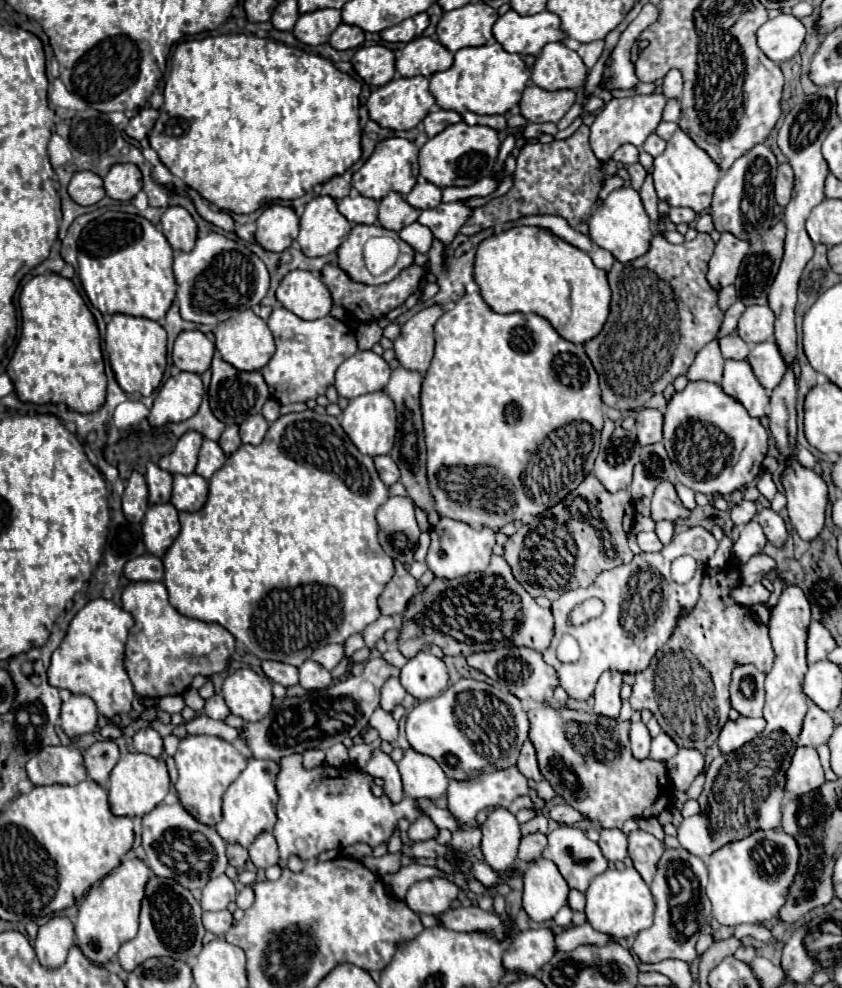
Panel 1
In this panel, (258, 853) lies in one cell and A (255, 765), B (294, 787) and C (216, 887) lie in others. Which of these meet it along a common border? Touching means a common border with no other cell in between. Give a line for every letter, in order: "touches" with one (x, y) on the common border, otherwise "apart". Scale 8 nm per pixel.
A: touches (257, 836)
B: touches (276, 843)
C: apart

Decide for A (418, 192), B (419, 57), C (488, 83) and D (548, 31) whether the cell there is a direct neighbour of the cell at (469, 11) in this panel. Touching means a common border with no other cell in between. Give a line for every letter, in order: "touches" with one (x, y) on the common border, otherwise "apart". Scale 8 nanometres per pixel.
A: apart
B: touches (444, 46)
C: touches (473, 46)
D: touches (492, 26)

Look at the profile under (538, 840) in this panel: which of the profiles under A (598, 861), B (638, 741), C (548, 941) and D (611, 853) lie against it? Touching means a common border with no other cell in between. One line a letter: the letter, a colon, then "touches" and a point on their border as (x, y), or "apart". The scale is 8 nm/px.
A: touches (545, 845)
B: apart
C: apart
D: apart

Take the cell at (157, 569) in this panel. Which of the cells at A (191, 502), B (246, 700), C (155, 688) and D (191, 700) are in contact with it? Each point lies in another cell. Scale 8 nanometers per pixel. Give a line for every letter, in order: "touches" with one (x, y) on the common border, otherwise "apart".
A: apart
B: apart
C: touches (146, 580)
D: apart

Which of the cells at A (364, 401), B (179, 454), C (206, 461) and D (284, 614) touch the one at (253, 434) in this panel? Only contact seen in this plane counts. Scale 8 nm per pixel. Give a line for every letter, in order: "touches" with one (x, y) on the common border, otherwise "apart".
A: apart
B: apart
C: apart
D: touches (261, 441)

